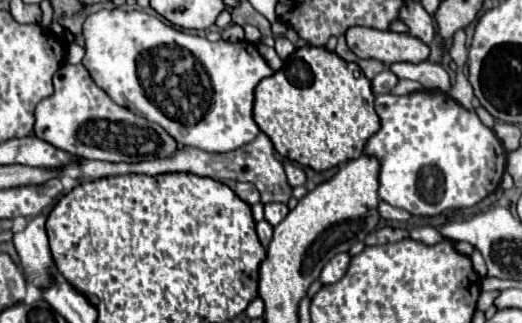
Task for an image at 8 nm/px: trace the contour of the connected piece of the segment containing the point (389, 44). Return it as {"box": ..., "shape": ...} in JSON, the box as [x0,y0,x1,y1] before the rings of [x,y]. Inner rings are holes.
{"box":[346,27,430,67],"shape":[[[352,27],[346,31],[348,47],[362,59],[376,59],[386,67],[392,63],[422,63],[430,57],[430,47],[408,33]]]}

